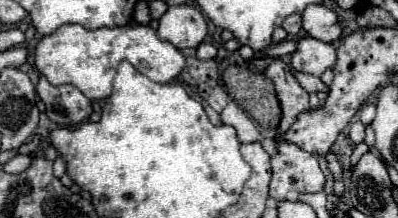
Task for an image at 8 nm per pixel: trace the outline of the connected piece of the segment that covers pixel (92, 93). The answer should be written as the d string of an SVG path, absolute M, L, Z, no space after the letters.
M62 25L52 35L40 39L34 49L34 65L52 85L70 83L88 99L106 99L112 93L112 81L120 61L130 61L142 75L156 83L170 83L186 65L186 57L172 43L162 41L150 25L124 25L114 29L86 31L82 25Z

